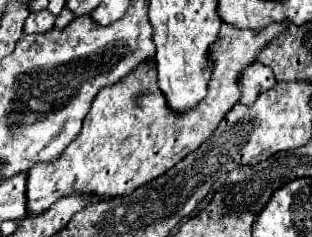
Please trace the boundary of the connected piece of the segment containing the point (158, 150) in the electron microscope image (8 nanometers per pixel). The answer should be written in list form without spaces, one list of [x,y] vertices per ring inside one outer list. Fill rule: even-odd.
[[[288,21],[272,23],[259,30],[238,29],[222,23],[220,35],[210,47],[212,79],[208,95],[188,111],[172,111],[156,85],[156,67],[152,59],[142,61],[134,71],[118,83],[104,87],[94,97],[88,117],[84,119],[80,137],[64,149],[56,161],[34,165],[28,171],[28,209],[30,215],[46,211],[54,201],[68,193],[94,193],[102,199],[132,193],[136,187],[156,179],[192,153],[204,139],[212,135],[228,109],[240,101],[240,77],[250,67],[268,41],[280,37],[288,29]]]

